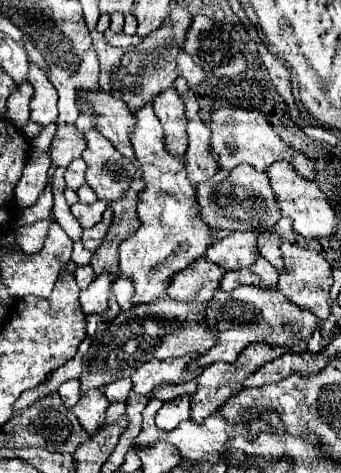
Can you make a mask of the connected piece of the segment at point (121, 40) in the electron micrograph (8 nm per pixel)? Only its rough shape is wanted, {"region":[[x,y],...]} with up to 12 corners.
{"region":[[107,30],[107,40],[113,46],[129,48],[143,42],[141,36],[113,34]]}

